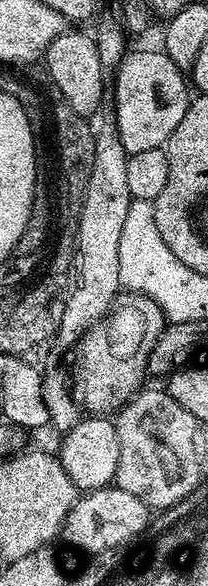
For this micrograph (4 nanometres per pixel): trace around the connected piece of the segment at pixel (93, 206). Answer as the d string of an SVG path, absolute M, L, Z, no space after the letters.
M103 103L98 108L98 112L93 114L92 126L95 159L83 192L83 201L76 214L76 280L66 298L64 315L56 336L57 343L70 345L69 347L77 346L87 329L95 328L109 314L119 296L120 231L124 228L124 218L128 215L132 200L128 191L128 154L120 143L113 104Z

